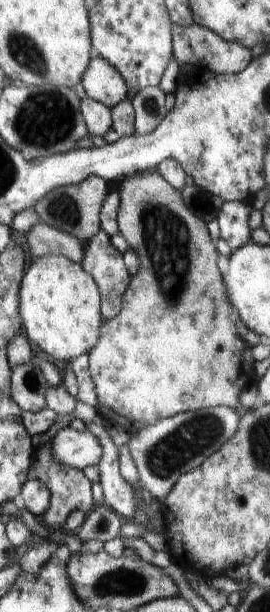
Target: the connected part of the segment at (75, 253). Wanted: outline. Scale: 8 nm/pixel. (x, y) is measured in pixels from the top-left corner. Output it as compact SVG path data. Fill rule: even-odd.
M35 223L25 236L31 254L37 258L60 254L78 263L82 261L86 245L73 235L61 232L48 224Z

